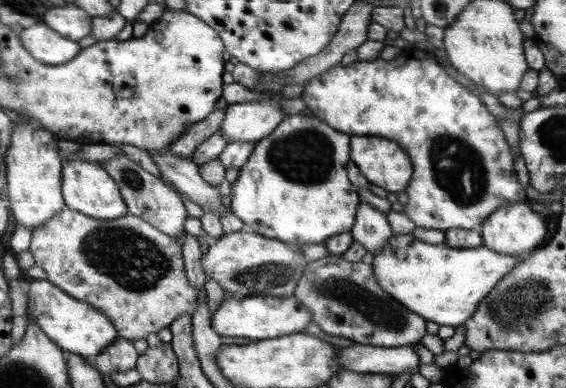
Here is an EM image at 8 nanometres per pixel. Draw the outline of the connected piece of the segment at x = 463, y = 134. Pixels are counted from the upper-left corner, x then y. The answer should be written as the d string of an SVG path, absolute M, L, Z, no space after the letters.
M406 49L388 61L384 61L382 58L371 60L357 59L352 64L346 66L338 62L320 75L309 79L303 86L304 90L301 93L301 99L304 100L304 104L308 106L308 109L312 111L312 114L314 114L317 119L323 120L330 127L336 128L346 135L376 136L392 140L399 144L401 148L404 148L410 156L411 162L414 164L414 174L410 185L406 189L409 202L405 205L403 213L418 227L424 227L424 229L439 229L444 232L454 228L460 228L481 233L483 223L486 222L496 210L507 205L507 203L529 201L525 189L522 189L522 185L518 183L518 177L516 177L516 171L514 171L514 157L512 157L512 153L510 153L507 139L504 139L502 128L498 127L498 123L496 123L496 118L488 112L486 107L482 107L480 97L472 95L472 92L468 91L464 85L452 79L452 77L446 73L445 68L438 62L438 59L431 55L431 53Z

